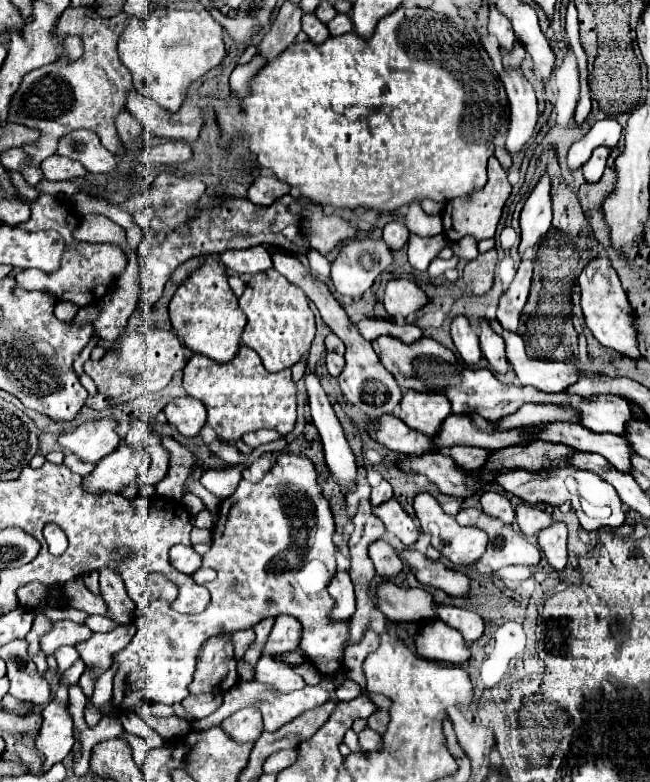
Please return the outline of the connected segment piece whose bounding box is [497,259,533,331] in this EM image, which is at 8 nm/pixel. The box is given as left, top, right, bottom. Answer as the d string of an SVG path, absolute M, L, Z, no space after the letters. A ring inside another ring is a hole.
M523 259L511 287L505 291L505 295L499 301L497 321L507 331L517 331L519 329L521 311L523 311L523 307L527 303L527 297L529 297L531 273L533 273L533 263L529 259Z

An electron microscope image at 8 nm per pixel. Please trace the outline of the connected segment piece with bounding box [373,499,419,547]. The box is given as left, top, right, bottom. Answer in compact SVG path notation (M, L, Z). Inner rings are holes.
M389 499L387 503L373 507L373 513L385 523L387 533L395 539L401 539L401 543L405 547L411 547L417 541L419 527L415 525L415 521L403 511L403 507L395 499Z

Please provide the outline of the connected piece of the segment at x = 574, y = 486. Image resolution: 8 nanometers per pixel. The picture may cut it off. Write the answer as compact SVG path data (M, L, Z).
M553 467L547 471L539 471L539 473L529 473L529 471L517 469L517 471L499 473L497 483L505 491L529 503L545 501L551 505L561 505L563 501L571 501L579 517L579 523L585 531L595 531L601 527L621 527L627 517L627 511L623 509L623 503L617 491L609 483L605 483L605 479L601 479L599 475L593 475L593 471L583 471L575 467Z

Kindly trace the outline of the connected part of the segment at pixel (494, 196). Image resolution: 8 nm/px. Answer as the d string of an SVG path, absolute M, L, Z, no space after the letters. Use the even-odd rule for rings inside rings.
M493 155L489 159L489 181L487 181L487 185L481 191L473 193L471 199L453 199L445 205L443 215L441 215L443 217L443 235L453 243L463 239L465 235L475 237L475 241L495 237L499 217L501 217L501 211L503 211L509 195L511 195L511 185L507 181L507 173L503 171L497 157Z

